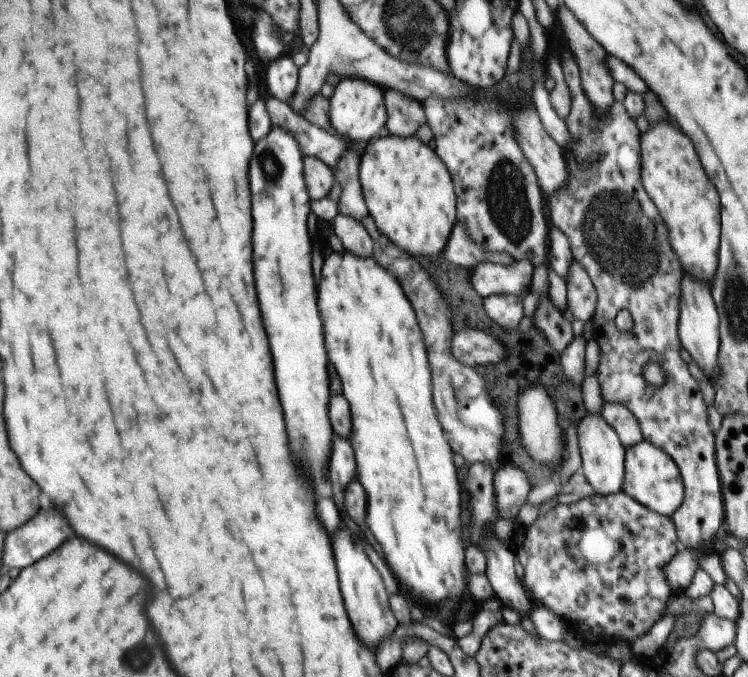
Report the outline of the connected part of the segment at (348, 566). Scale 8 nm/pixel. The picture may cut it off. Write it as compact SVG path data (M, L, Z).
M342 528L336 534L336 540L332 544L334 550L334 560L338 566L338 578L340 578L340 590L344 596L344 606L346 612L352 620L352 626L356 628L356 636L362 644L370 646L380 646L396 628L396 618L388 606L388 594L382 584L382 578L378 570L372 566L368 556L362 552L362 542L356 536L354 530Z

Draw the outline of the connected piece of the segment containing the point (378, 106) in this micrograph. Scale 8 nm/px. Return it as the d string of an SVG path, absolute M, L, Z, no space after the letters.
M343 77L329 98L329 119L338 135L363 143L384 132L387 121L384 90L364 79Z

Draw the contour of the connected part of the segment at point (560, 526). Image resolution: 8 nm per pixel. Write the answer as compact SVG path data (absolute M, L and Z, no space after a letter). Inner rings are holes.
M623 490L609 495L594 494L574 501L571 505L560 503L543 518L537 518L527 527L519 528L514 538L518 545L516 556L522 564L522 568L524 568L523 584L525 588L534 594L533 598L536 601L540 601L544 607L566 620L582 640L588 640L588 638L596 640L596 636L600 633L600 636L611 636L614 640L624 640L631 645L645 634L648 634L654 624L664 616L667 612L668 601L676 594L665 575L665 565L678 552L676 550L678 537L673 519L646 508L642 503L628 496Z

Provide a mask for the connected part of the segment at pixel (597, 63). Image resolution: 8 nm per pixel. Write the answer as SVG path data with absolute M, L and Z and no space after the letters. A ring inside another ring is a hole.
M564 4L558 6L555 20L557 24L560 22L559 28L562 28L571 52L578 63L581 85L588 100L593 104L593 114L600 115L603 119L610 111L611 104L614 103L613 86L615 83L609 71L609 66L606 64L606 50L600 48L600 44L596 44L596 40L582 28L582 24L576 20L576 16L572 16L572 12Z

